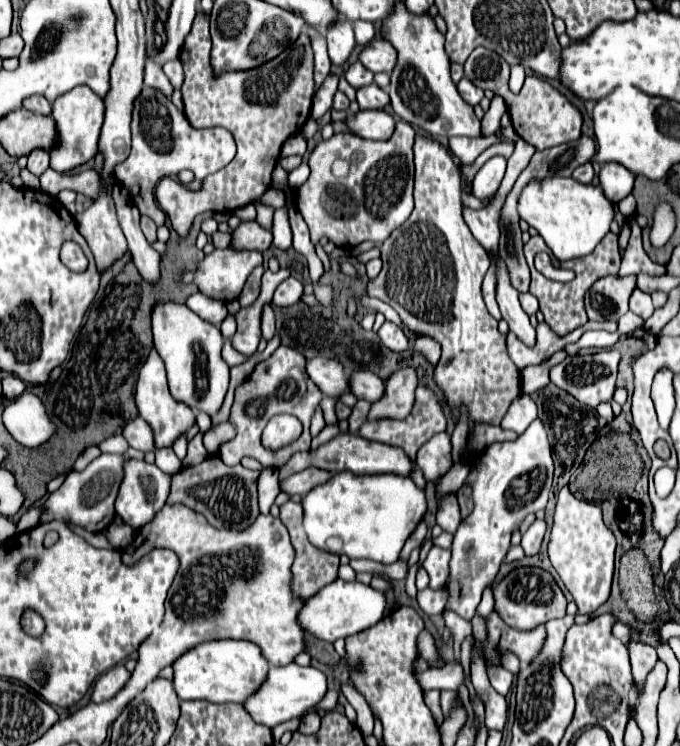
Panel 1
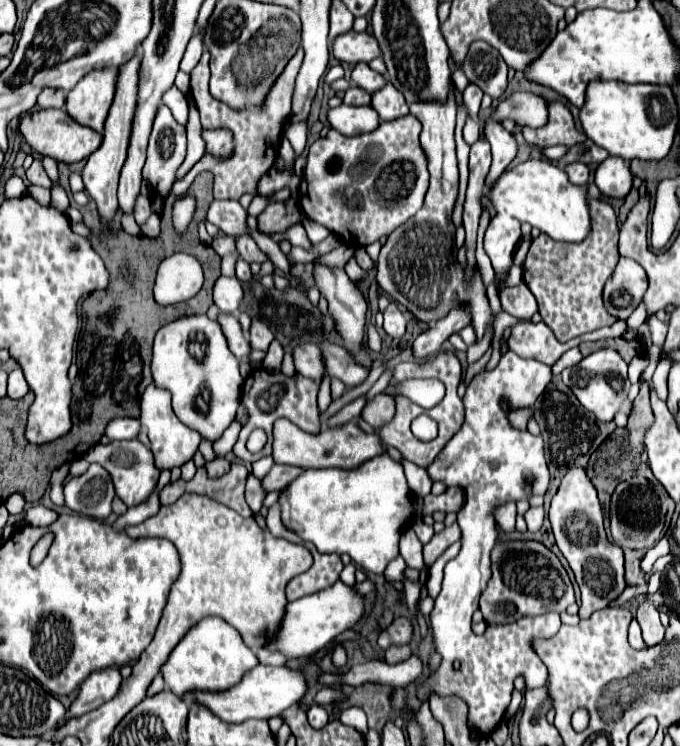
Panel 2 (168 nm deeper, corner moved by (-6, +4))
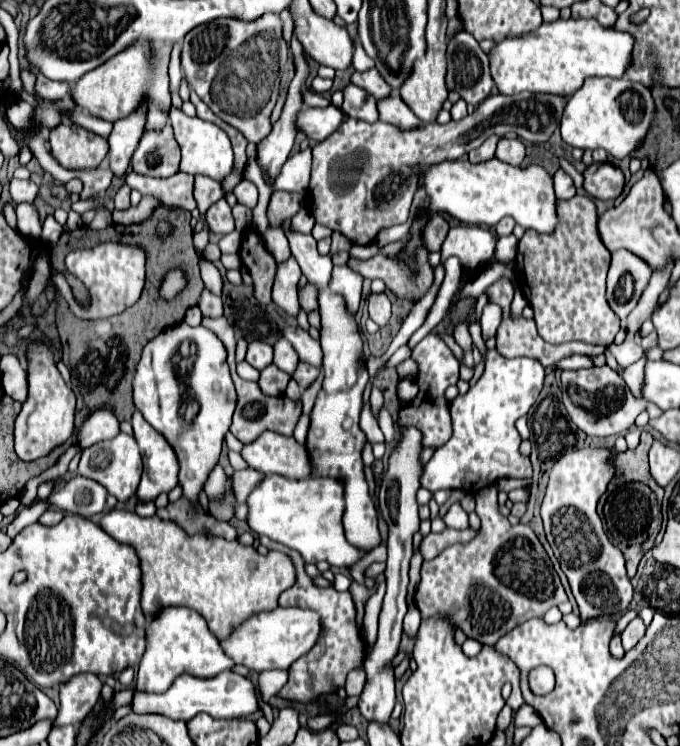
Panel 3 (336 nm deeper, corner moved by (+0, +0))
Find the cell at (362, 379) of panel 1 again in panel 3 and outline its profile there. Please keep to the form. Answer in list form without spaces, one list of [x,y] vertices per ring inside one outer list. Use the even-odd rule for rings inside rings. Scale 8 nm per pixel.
[[[286,328],[284,330],[284,338],[294,346],[294,350],[298,352],[300,360],[314,366],[314,368],[322,368],[322,360],[324,360],[324,352],[318,340],[314,340],[306,330],[302,328]]]

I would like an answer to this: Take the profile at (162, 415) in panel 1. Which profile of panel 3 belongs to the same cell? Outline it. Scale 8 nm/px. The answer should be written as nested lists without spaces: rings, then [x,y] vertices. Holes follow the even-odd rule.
[[[134,412],[132,428],[144,460],[136,496],[142,500],[154,500],[160,492],[170,492],[176,486],[178,456],[170,442],[142,418],[142,412]]]

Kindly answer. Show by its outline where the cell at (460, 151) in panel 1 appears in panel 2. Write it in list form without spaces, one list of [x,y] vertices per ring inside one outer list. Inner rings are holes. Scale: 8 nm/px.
[[[471,117],[466,118],[466,124],[464,124],[464,140],[468,144],[474,144],[478,140],[478,132],[480,132],[480,124],[476,120],[472,120]]]

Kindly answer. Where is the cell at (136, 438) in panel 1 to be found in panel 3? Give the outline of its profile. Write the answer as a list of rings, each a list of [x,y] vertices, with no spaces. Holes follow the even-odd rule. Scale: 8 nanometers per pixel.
[[[98,410],[98,414],[90,414],[90,418],[82,424],[80,430],[80,448],[112,440],[120,434],[120,422],[108,410]]]

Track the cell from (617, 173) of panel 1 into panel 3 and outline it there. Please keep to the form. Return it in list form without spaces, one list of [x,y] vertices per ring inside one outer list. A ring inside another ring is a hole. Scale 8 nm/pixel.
[[[608,162],[590,164],[584,172],[584,190],[598,200],[616,200],[624,190],[624,174]]]

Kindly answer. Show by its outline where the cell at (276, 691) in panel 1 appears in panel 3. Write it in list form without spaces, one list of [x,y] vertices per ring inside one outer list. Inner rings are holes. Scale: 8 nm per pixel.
[[[228,670],[228,672],[218,674],[218,678],[208,678],[206,682],[202,682],[202,678],[190,678],[190,676],[182,674],[182,678],[178,678],[178,682],[174,682],[174,686],[170,686],[170,690],[166,690],[162,694],[136,692],[132,698],[132,710],[138,714],[156,712],[156,714],[164,714],[172,720],[184,720],[184,722],[188,722],[190,718],[194,718],[200,712],[206,712],[216,720],[226,720],[226,718],[252,716],[256,710],[260,710],[258,702],[260,702],[258,686],[250,678],[244,678],[244,676]]]

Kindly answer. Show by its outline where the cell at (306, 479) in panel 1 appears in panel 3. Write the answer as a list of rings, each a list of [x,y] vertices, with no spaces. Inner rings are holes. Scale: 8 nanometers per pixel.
[[[246,468],[240,472],[232,474],[232,486],[234,486],[234,496],[240,504],[244,504],[250,496],[250,492],[264,480],[266,476],[254,468]]]

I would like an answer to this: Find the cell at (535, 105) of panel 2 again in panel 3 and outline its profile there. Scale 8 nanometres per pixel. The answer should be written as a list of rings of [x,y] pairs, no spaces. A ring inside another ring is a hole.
[[[494,94],[488,96],[472,114],[458,122],[448,124],[420,124],[412,130],[398,130],[386,122],[362,122],[356,118],[348,118],[340,130],[336,130],[330,138],[318,142],[312,148],[312,174],[310,174],[310,212],[318,224],[324,224],[332,230],[344,234],[352,244],[366,246],[370,244],[382,228],[390,228],[396,224],[404,224],[410,218],[412,198],[418,190],[418,178],[430,166],[442,164],[446,160],[460,160],[470,150],[478,148],[490,136],[504,136],[506,132],[516,132],[522,140],[528,142],[546,142],[556,126],[560,124],[564,112],[566,98],[554,98],[550,94]]]

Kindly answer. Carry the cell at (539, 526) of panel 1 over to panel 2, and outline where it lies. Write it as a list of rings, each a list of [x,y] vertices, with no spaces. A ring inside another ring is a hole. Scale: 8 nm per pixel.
[[[542,506],[530,508],[530,510],[524,514],[524,520],[526,520],[526,524],[528,524],[528,530],[530,530],[530,532],[540,530],[542,520],[544,520],[544,508],[542,508]]]

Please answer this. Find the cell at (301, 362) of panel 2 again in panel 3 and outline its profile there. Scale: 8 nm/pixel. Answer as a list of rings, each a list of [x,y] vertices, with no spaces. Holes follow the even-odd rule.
[[[280,338],[276,344],[274,344],[274,364],[280,368],[280,370],[284,370],[286,374],[294,374],[296,372],[296,368],[298,368],[298,354],[292,350],[292,346],[290,346],[290,342],[288,340],[284,340],[284,338]]]

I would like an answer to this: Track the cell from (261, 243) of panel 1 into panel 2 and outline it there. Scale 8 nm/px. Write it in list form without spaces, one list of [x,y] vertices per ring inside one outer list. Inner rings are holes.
[[[290,196],[286,202],[272,202],[268,208],[258,216],[258,228],[262,234],[272,232],[284,232],[292,224],[300,222],[302,210],[294,196]]]

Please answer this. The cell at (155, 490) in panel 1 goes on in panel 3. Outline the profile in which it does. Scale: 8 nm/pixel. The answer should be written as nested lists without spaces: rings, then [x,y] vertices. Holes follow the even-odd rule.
[[[120,432],[118,438],[108,440],[108,442],[98,442],[90,448],[82,450],[80,456],[80,466],[78,472],[84,478],[96,480],[100,482],[112,496],[116,496],[120,502],[128,502],[136,490],[138,490],[138,482],[140,482],[140,472],[142,472],[142,456],[138,450],[138,444],[132,436]]]

